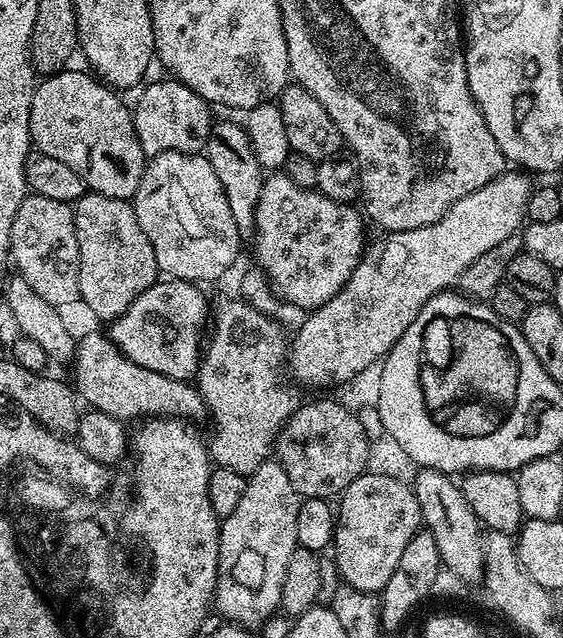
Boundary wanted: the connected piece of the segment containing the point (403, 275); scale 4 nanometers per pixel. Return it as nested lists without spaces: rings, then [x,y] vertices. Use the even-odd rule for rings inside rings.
[[[504,172],[496,176],[485,188],[477,188],[477,192],[469,192],[469,196],[461,196],[453,208],[441,216],[433,224],[416,230],[391,232],[386,235],[384,242],[375,247],[364,249],[363,258],[353,268],[345,288],[333,296],[325,304],[310,311],[307,319],[299,330],[294,331],[289,342],[289,374],[300,387],[306,386],[335,386],[338,382],[347,382],[358,376],[362,370],[371,365],[382,363],[387,354],[405,336],[405,328],[417,320],[417,312],[435,294],[454,287],[459,281],[461,272],[477,260],[489,248],[501,244],[509,236],[519,234],[527,217],[527,205],[533,189],[528,175],[523,172],[510,174]]]

